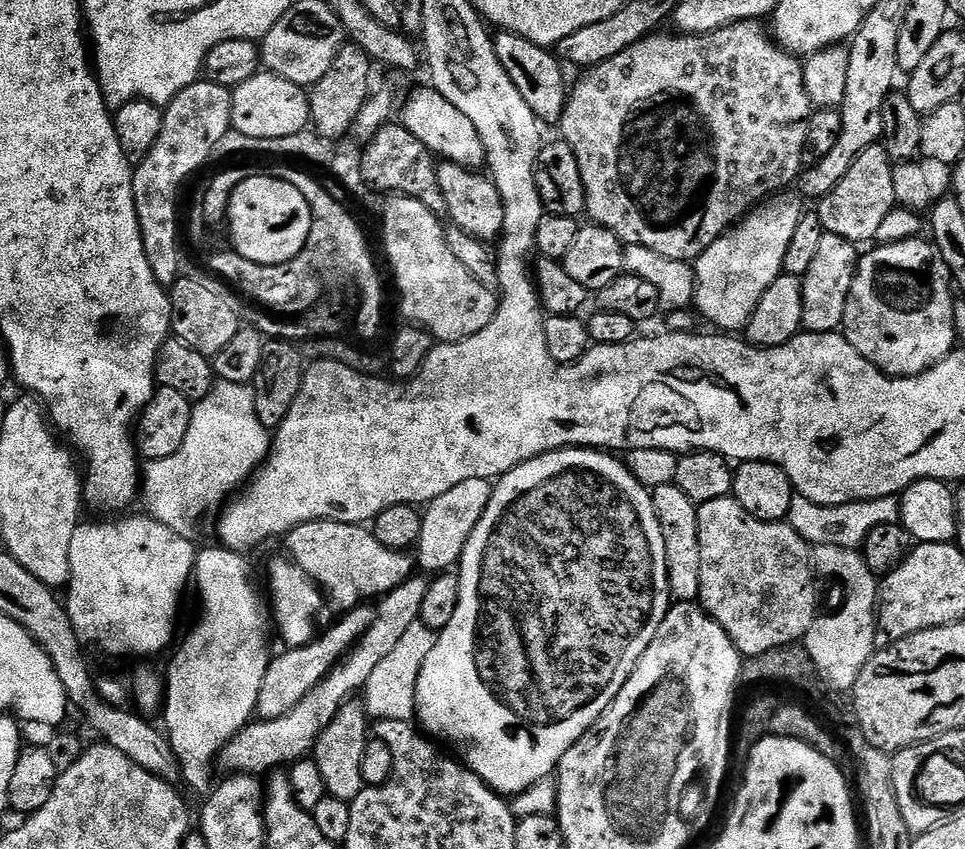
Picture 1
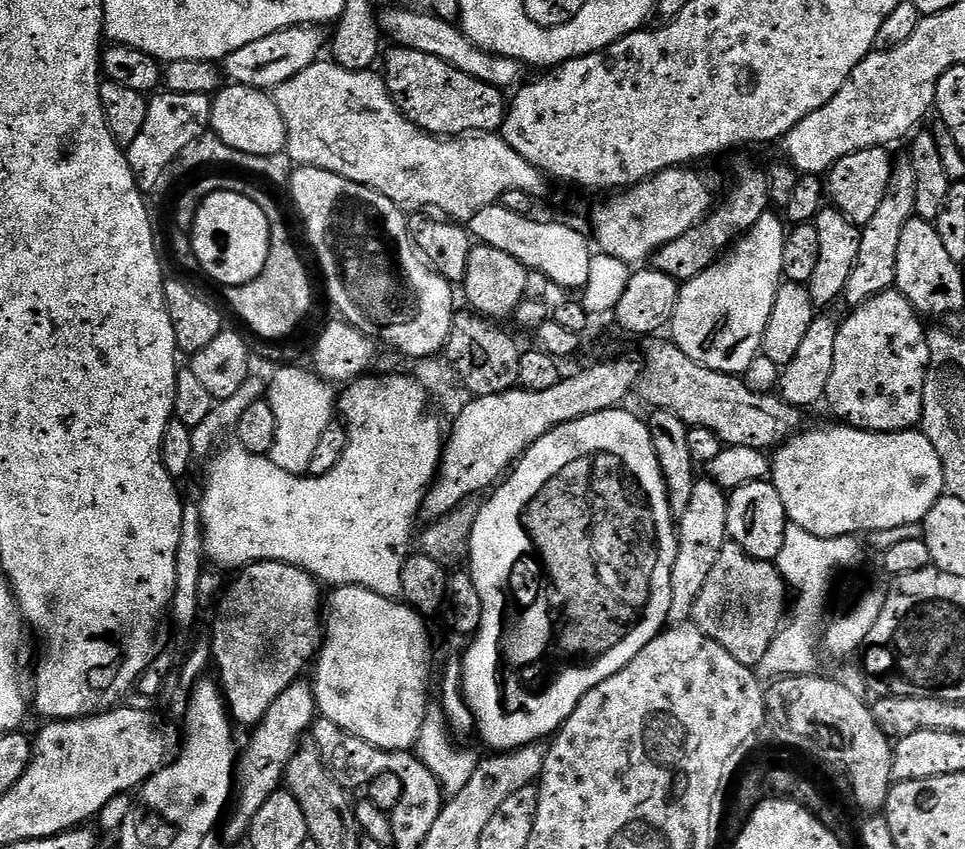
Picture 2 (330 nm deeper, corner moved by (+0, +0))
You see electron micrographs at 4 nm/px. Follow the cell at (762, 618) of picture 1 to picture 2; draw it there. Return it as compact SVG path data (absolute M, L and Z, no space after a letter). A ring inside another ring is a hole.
M725 542L714 566L710 566L710 575L706 578L706 586L702 586L702 594L698 594L698 602L694 602L691 623L697 624L702 634L714 638L722 650L734 654L738 662L756 666L765 657L770 642L773 642L785 623L784 603L788 600L788 594L790 595L789 589L773 561L750 558L742 546Z

